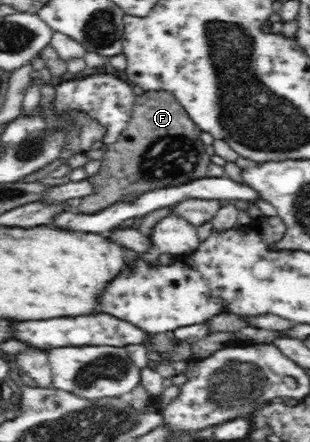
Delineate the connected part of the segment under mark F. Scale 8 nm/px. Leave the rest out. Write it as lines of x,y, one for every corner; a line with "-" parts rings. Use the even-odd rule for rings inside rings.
154,91
152,97
139,97
132,105
130,119
120,137
114,143
106,144
99,171
85,178
94,189
92,195
80,197
74,211
96,213
123,201
126,194
142,195
206,177
211,155
206,153
200,133
200,128
170,92

